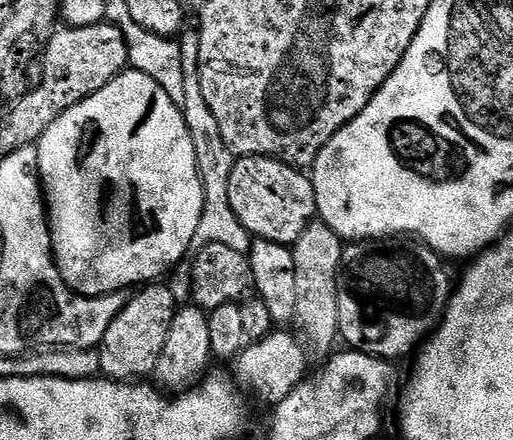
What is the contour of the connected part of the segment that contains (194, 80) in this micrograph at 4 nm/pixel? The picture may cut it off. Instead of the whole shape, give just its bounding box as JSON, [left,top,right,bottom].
[179,29,251,254]

